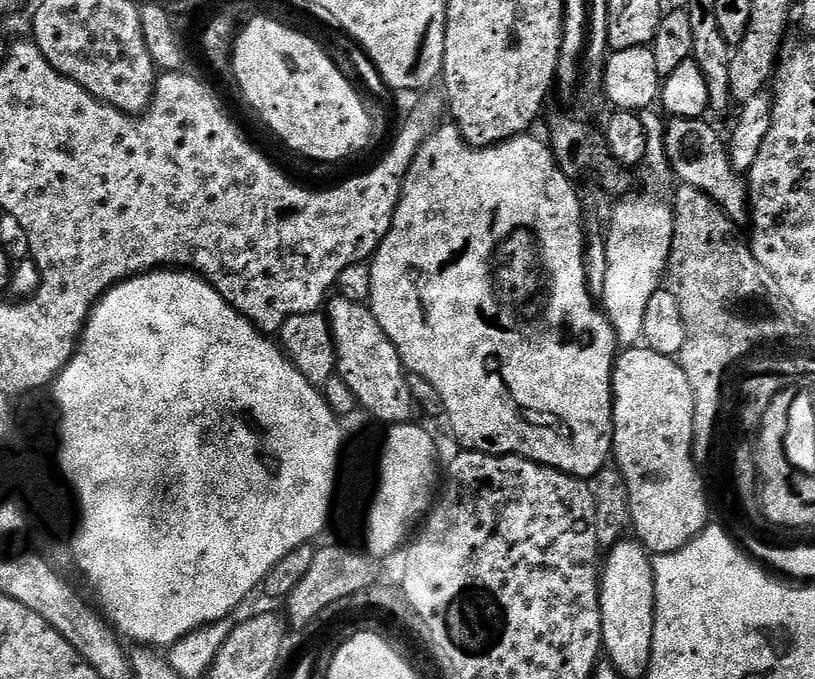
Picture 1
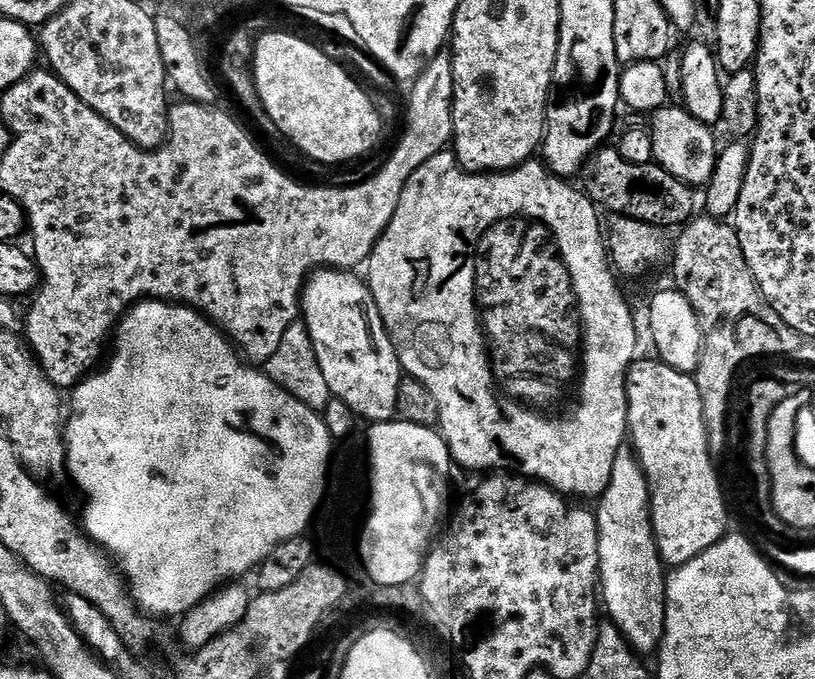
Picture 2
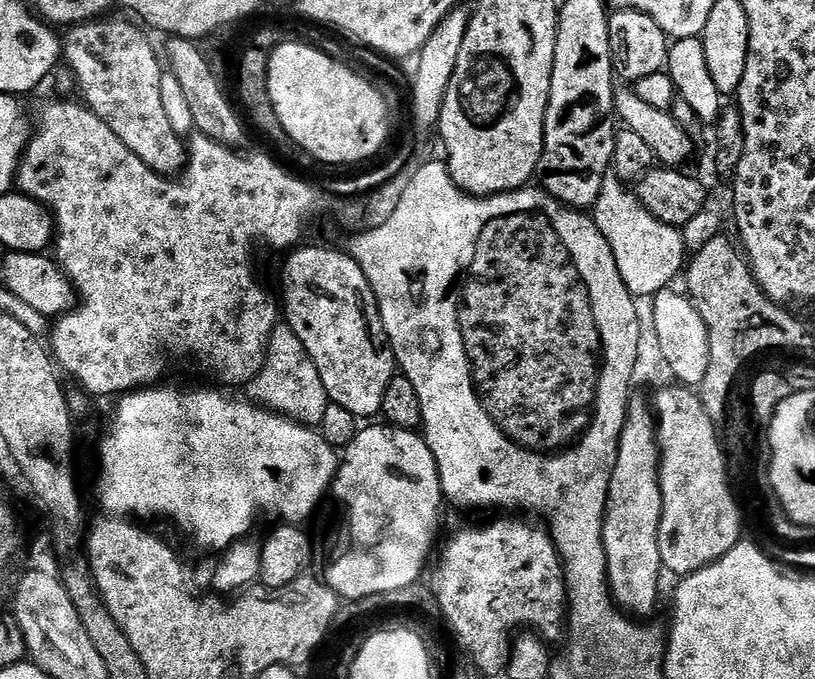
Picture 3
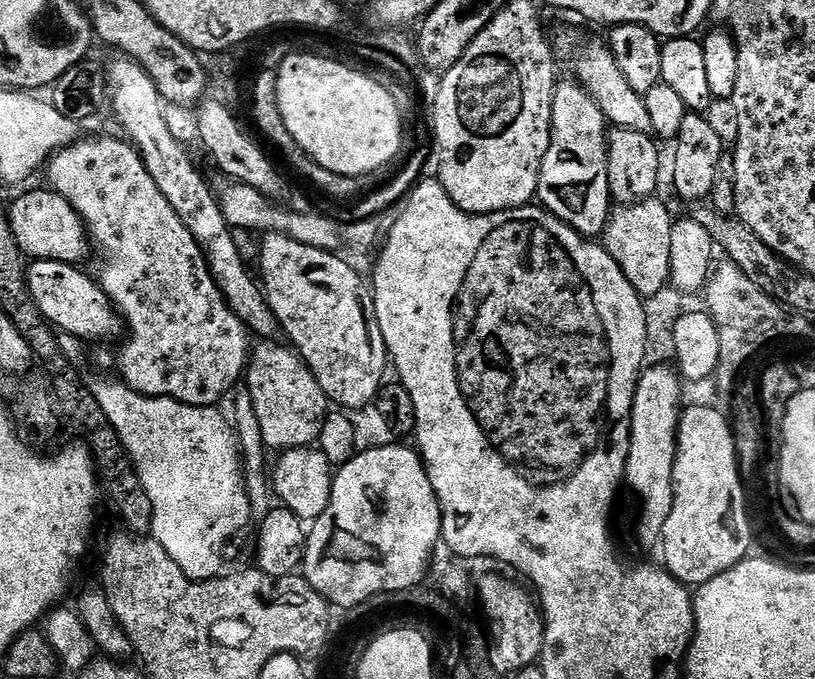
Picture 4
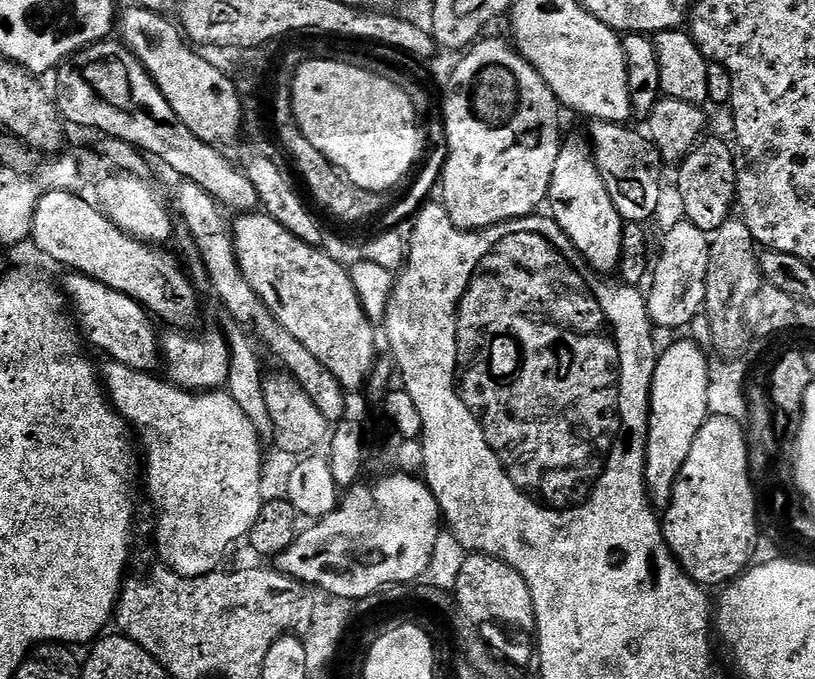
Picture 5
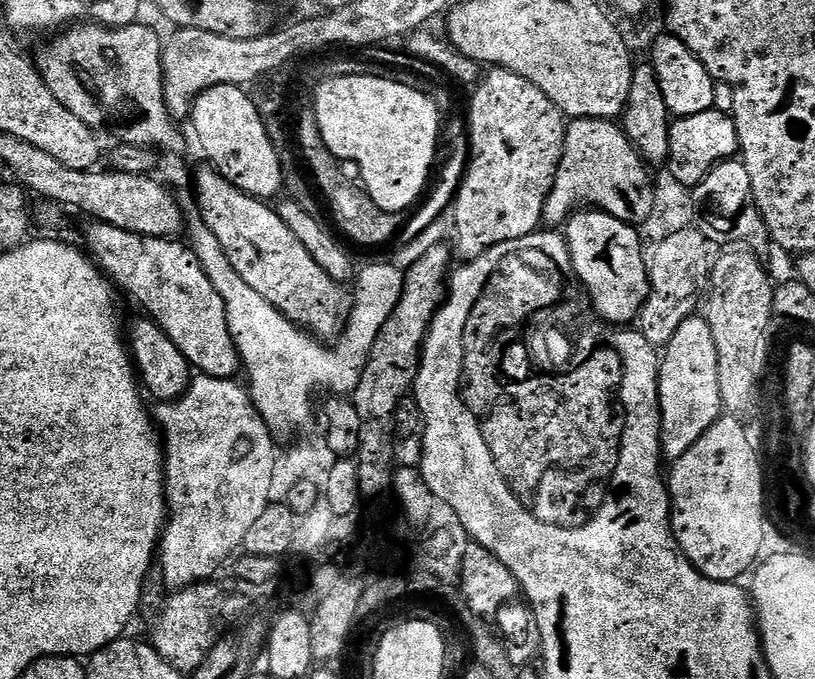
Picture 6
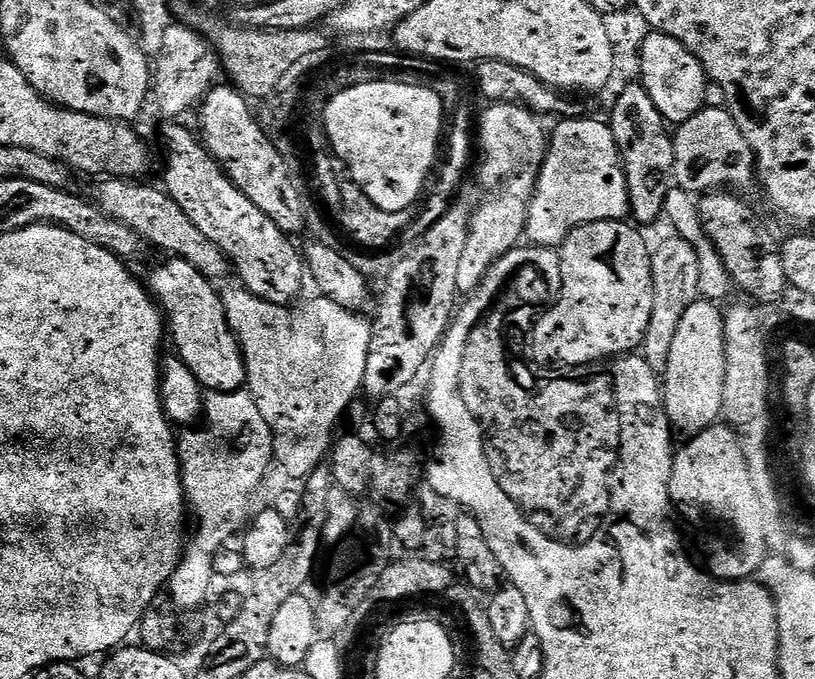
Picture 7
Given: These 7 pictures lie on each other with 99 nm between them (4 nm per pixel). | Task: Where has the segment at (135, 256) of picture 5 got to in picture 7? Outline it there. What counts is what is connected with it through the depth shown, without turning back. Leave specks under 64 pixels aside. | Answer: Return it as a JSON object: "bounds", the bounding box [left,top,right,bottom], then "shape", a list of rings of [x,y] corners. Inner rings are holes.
{"bounds":[146,258,248,392],"shape":[[[168,258],[168,261],[165,264],[160,264],[157,266],[156,269],[153,270],[152,273],[149,274],[148,280],[146,279],[147,287],[150,289],[151,295],[155,297],[158,301],[163,315],[166,317],[166,324],[167,327],[170,329],[170,340],[176,343],[175,351],[178,353],[181,360],[186,362],[186,366],[188,369],[194,374],[194,378],[198,378],[198,382],[204,389],[208,392],[238,392],[241,391],[245,387],[247,378],[248,378],[248,371],[246,370],[246,366],[244,365],[244,354],[240,351],[240,342],[236,339],[235,333],[232,332],[232,328],[228,325],[228,318],[226,316],[226,310],[224,309],[224,301],[222,299],[221,293],[218,291],[216,292],[217,285],[213,283],[212,280],[208,279],[202,273],[199,273],[198,270],[194,268],[190,264],[190,262],[184,259],[177,259],[177,258]]]}

